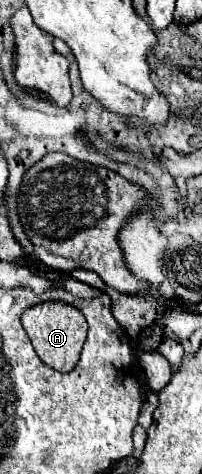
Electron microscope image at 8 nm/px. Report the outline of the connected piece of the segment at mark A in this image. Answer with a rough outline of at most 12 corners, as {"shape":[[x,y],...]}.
{"shape":[[60,300],[24,310],[38,358],[58,372],[76,366],[86,318]]}

